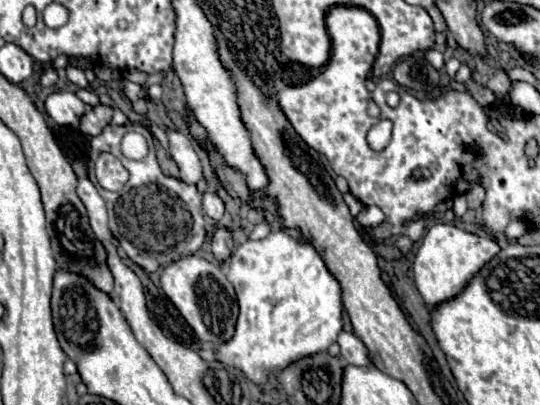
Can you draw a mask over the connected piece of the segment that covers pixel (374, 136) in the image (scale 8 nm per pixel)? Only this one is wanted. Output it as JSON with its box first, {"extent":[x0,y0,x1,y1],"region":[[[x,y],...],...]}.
{"extent":[368,119,393,151],"region":[[[382,119],[380,123],[376,123],[370,131],[368,131],[368,145],[376,151],[384,149],[390,141],[390,133],[392,133],[393,124],[388,119]]]}

